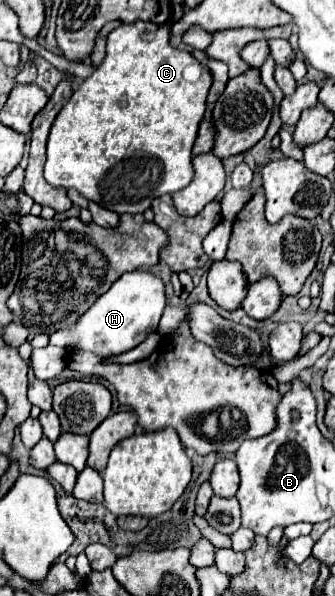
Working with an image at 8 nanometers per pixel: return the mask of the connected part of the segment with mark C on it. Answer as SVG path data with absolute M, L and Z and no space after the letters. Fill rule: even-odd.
M145 22L117 26L109 34L105 60L73 92L51 126L45 180L55 188L75 188L83 198L103 204L103 208L117 214L143 214L153 198L173 194L191 182L191 148L205 114L211 80L206 66L169 42L169 26L151 26ZM145 28L155 32L153 40L141 36Z

